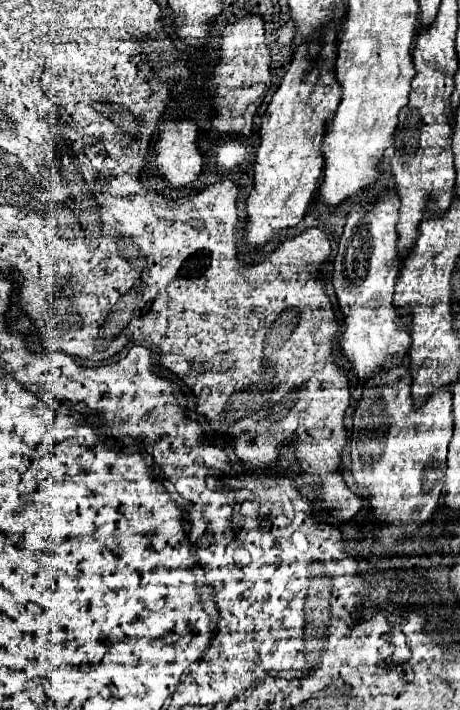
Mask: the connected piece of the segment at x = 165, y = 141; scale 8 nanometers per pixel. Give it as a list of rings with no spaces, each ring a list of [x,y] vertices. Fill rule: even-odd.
[[[164,120],[150,166],[162,174],[170,188],[182,188],[194,182],[202,170],[202,156],[196,150],[198,130],[186,120]]]

